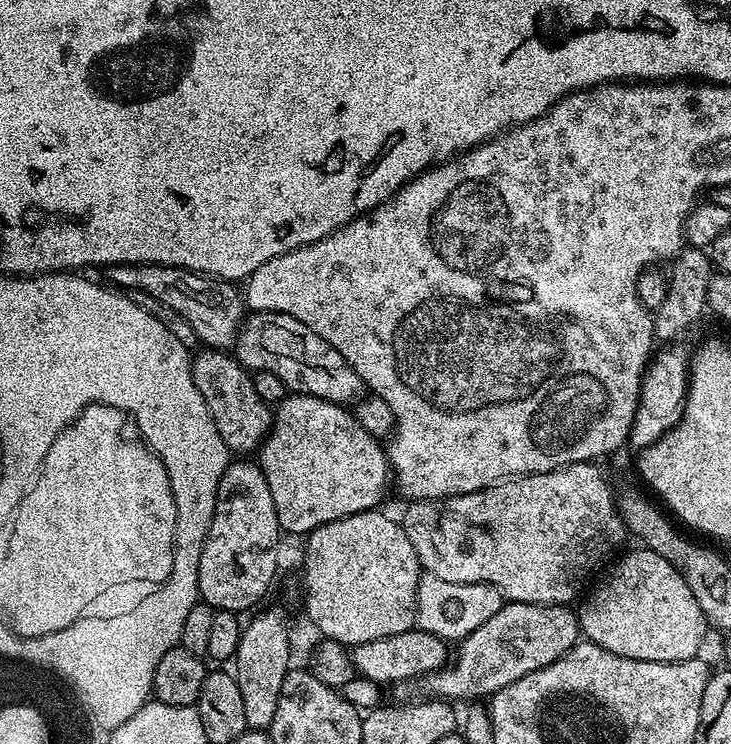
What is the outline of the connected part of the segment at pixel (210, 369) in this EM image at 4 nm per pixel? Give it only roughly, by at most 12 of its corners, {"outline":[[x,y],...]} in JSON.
{"outline":[[235,355],[192,356],[229,453],[255,453],[274,412]]}

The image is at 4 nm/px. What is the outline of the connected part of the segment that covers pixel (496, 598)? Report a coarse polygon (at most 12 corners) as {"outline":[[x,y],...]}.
{"outline":[[424,574],[415,627],[459,642],[504,603],[492,584]]}

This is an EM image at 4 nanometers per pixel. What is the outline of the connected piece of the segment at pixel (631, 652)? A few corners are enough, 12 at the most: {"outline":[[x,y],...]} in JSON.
{"outline":[[624,555],[578,608],[619,657],[695,659],[710,628],[666,558]]}

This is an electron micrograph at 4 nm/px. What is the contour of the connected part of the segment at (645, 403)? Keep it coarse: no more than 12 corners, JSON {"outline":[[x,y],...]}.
{"outline":[[670,344],[645,368],[628,444],[639,452],[679,424],[691,351]]}

